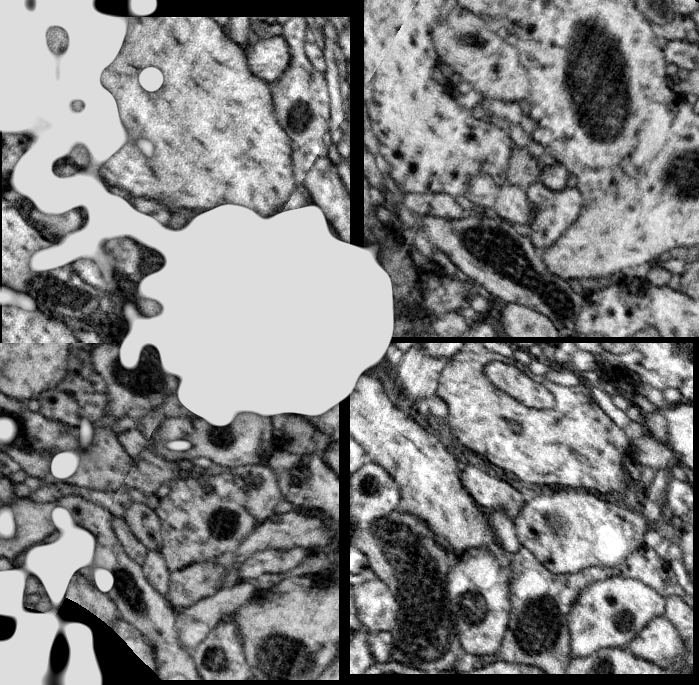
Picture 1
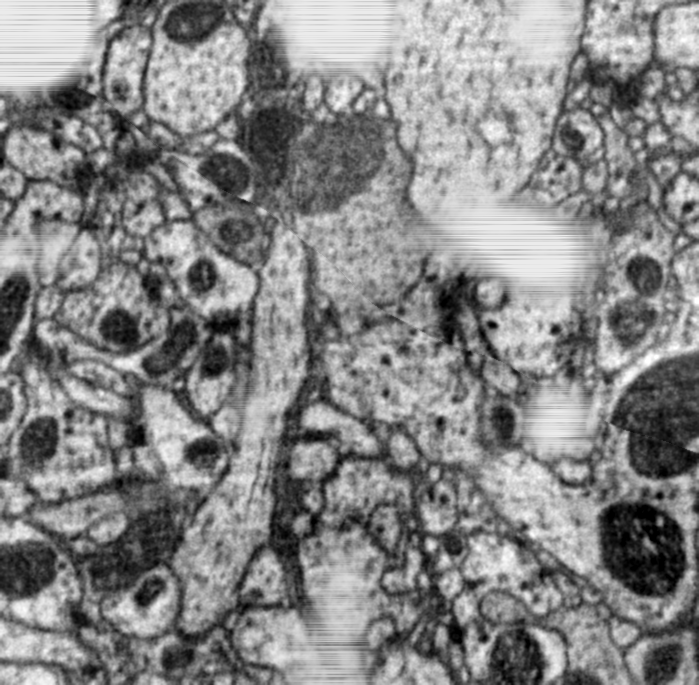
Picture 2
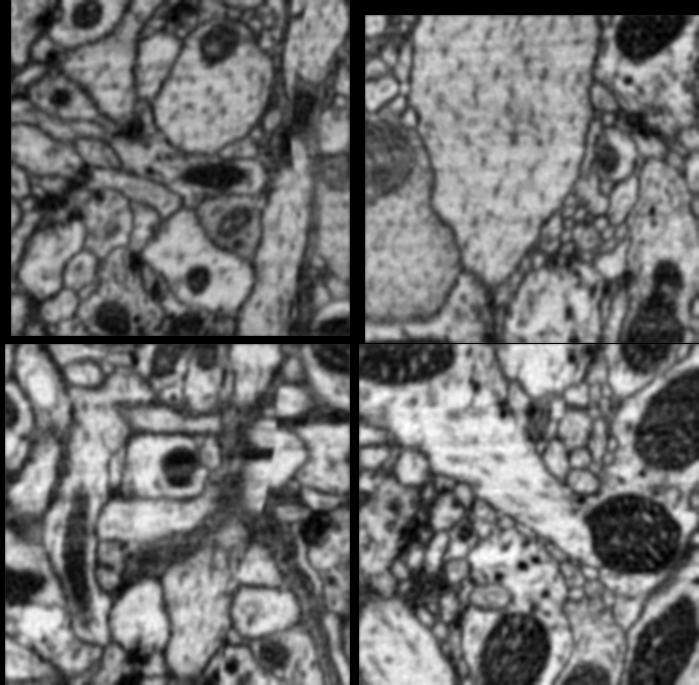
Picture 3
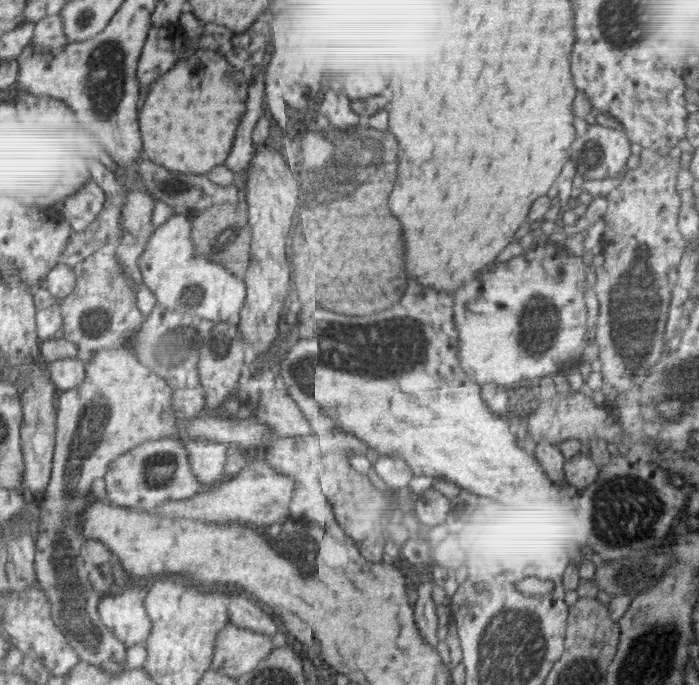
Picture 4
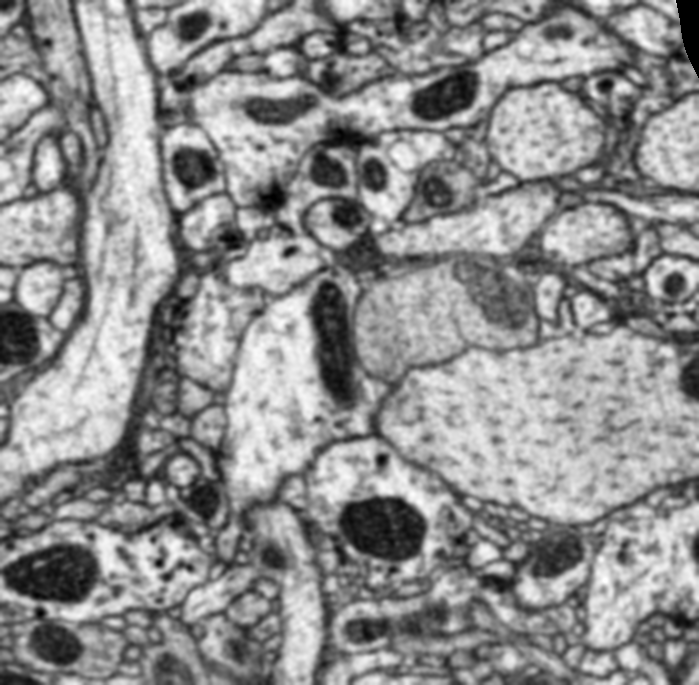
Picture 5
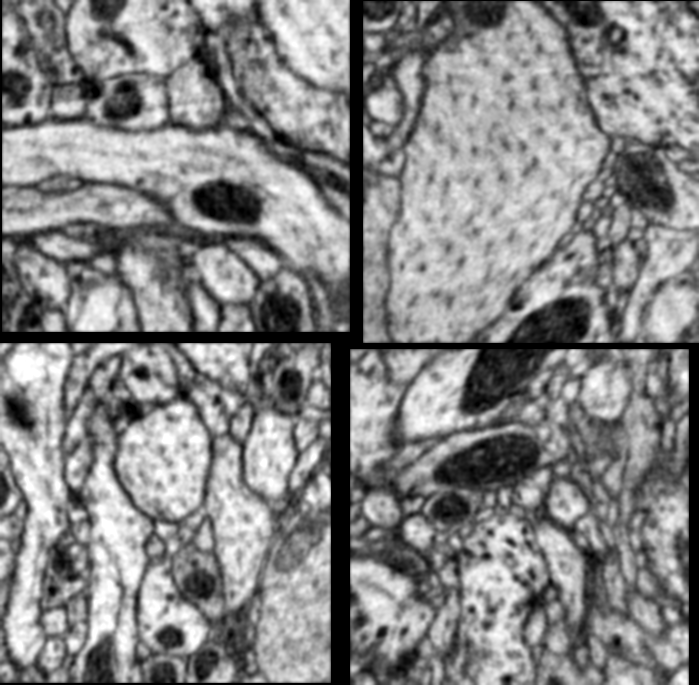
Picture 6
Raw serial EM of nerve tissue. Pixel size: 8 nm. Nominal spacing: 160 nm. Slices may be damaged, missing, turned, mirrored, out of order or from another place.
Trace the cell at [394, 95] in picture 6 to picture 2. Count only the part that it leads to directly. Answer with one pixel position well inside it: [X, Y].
[340, 93]

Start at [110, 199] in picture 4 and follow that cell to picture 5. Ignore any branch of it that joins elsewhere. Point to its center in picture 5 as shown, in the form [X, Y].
[414, 49]

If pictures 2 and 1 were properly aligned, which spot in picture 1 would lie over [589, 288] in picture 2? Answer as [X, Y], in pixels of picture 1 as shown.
[447, 87]

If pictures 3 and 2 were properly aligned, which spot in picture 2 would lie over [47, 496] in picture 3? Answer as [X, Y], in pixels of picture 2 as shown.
[41, 486]

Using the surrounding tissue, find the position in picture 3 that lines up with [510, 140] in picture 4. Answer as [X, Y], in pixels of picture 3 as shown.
[531, 153]

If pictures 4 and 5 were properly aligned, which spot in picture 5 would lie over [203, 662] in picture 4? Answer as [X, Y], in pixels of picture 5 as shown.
[21, 264]

